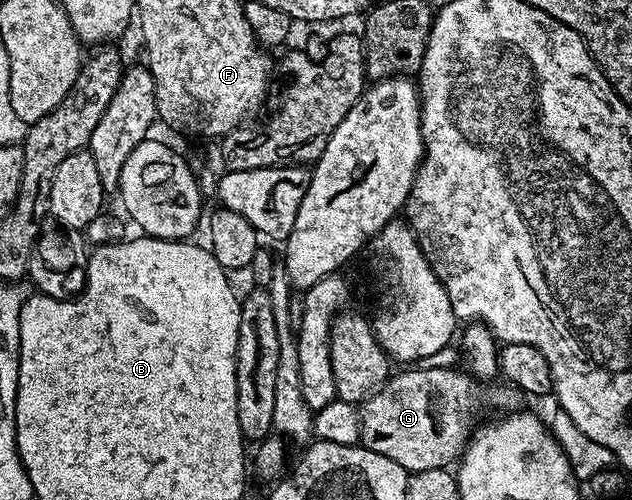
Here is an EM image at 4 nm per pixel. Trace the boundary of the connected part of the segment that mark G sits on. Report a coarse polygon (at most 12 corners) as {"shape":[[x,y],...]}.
{"shape":[[461,369],[395,373],[361,445],[411,475],[453,467],[478,390]]}

